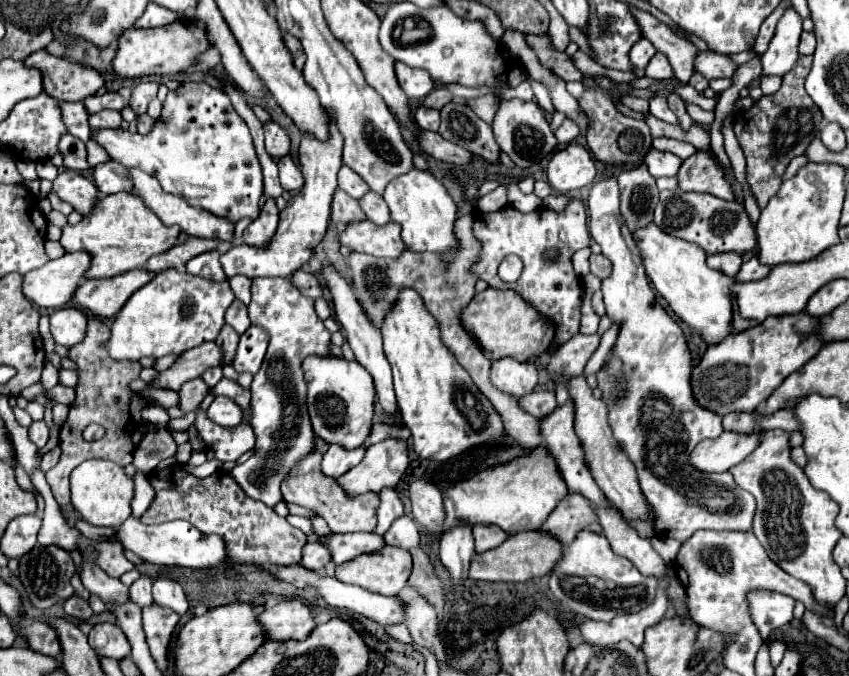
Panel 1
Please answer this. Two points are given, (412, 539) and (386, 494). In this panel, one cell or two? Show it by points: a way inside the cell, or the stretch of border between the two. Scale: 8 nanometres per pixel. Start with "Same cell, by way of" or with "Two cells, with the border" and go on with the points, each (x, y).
Two cells, with the border (383, 536), (389, 530), (389, 527), (391, 527), (393, 522), (405, 514)

